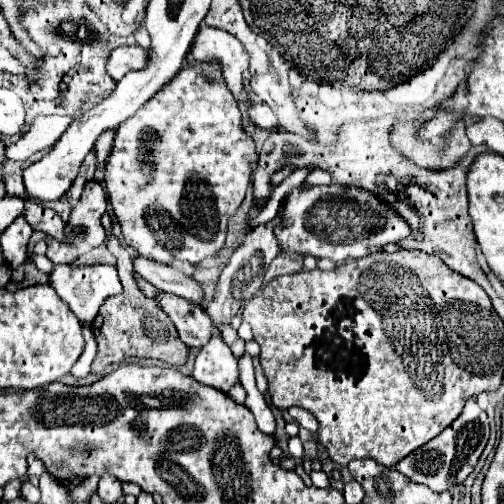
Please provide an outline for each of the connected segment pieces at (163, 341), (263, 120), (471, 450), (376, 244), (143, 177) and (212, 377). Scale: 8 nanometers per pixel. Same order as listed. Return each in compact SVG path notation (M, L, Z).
M109 212L103 214L101 220L105 232L107 232L107 248L111 254L115 254L117 258L117 272L123 292L105 300L105 304L101 306L97 318L93 320L91 328L93 328L93 336L97 340L97 356L91 364L91 372L99 374L103 372L107 366L111 366L113 362L123 362L127 358L147 358L147 360L161 360L167 362L171 366L183 366L187 362L189 350L187 346L179 340L179 334L175 330L175 326L171 324L171 320L165 316L165 312L161 312L155 304L155 300L147 298L135 284L135 272L133 272L133 264L131 264L131 256L129 252L121 246L119 238L113 236L111 230L111 216Z
M249 104L247 106L247 116L255 128L261 130L281 130L277 116L267 104Z
M471 398L467 400L461 416L449 428L445 428L439 436L435 436L435 440L429 440L423 448L411 452L411 456L405 456L393 468L411 478L413 482L425 484L435 492L445 492L465 482L465 478L473 472L487 440L489 440L487 414L477 406L475 398Z
M341 184L311 186L305 190L293 188L287 196L281 222L275 228L275 236L283 252L313 254L315 258L329 258L335 264L347 258L361 258L411 234L409 226L371 192Z
M195 64L191 68L185 68L181 70L167 86L163 86L147 104L143 104L143 108L139 108L139 112L135 112L135 116L127 118L127 122L123 122L119 128L117 128L117 134L115 134L115 142L113 142L113 150L111 150L111 156L107 160L107 166L105 166L105 176L103 176L103 182L105 182L105 190L107 190L107 196L109 196L109 202L113 206L113 212L121 224L121 230L123 230L123 238L125 242L135 248L139 252L139 256L143 258L149 258L149 260L155 260L155 262L165 262L165 264L171 264L173 260L185 260L189 264L199 264L203 258L207 256L213 256L217 254L223 244L225 244L225 236L227 236L227 222L229 218L237 212L237 208L241 206L243 198L245 198L245 192L247 192L247 186L251 182L251 176L253 176L253 164L257 164L259 160L259 154L255 150L255 142L253 138L241 128L241 112L239 112L239 106L235 102L235 98L231 96L225 80L221 78L221 72L217 66L203 66L203 64Z
M211 336L209 344L199 350L195 358L193 378L199 384L217 388L225 394L229 394L229 390L241 382L237 358L231 354L221 336Z

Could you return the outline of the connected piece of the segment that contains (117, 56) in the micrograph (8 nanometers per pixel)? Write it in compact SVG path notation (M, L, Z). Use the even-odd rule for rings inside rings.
M121 46L121 48L115 48L109 56L109 62L107 62L107 72L119 80L123 78L127 72L131 70L139 70L139 68L145 68L147 66L147 50L145 48L139 48L139 46Z

